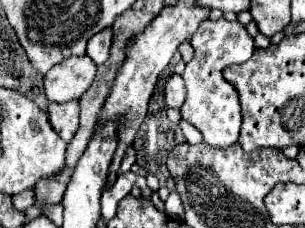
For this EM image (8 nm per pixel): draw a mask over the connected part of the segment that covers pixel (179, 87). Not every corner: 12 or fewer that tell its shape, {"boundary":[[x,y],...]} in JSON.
{"boundary":[[172,75],[164,85],[168,107],[180,109],[186,87],[180,75]]}

